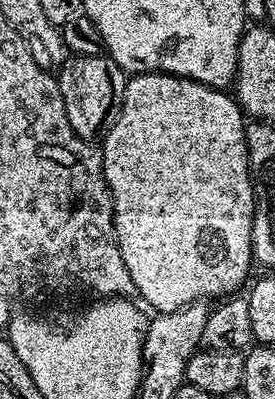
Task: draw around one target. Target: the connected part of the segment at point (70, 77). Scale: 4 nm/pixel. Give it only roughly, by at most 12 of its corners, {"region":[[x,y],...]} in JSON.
{"region":[[110,55],[58,66],[75,136],[102,142],[121,115],[128,74]]}

